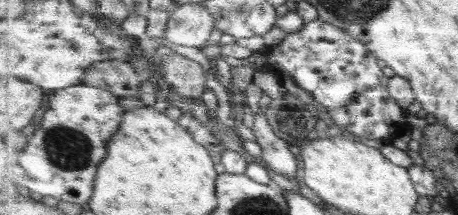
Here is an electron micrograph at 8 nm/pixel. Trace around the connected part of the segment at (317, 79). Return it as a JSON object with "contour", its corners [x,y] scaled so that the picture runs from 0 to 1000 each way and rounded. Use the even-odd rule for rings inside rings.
{"contour":[[[692,88],[672,102],[655,149],[631,153],[622,186],[592,223],[581,260],[592,302],[590,321],[611,316],[616,335],[638,353],[655,409],[677,428],[692,474],[714,498],[734,581],[753,591],[773,628],[821,651],[852,642],[852,633],[869,633],[878,586],[886,577],[889,530],[882,530],[876,479],[858,451],[849,414],[856,358],[838,344],[838,312],[830,307],[832,274],[808,237],[788,181],[764,158],[764,144],[712,102],[710,88]]]}

